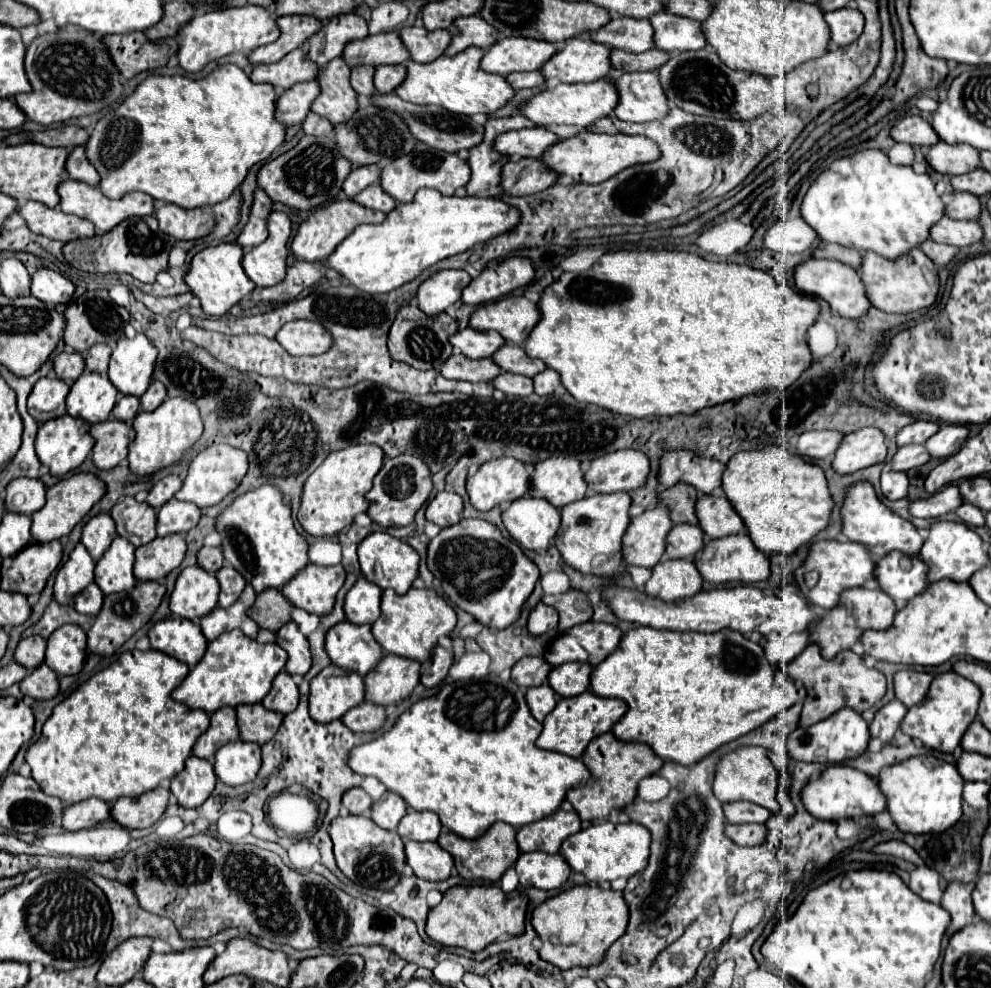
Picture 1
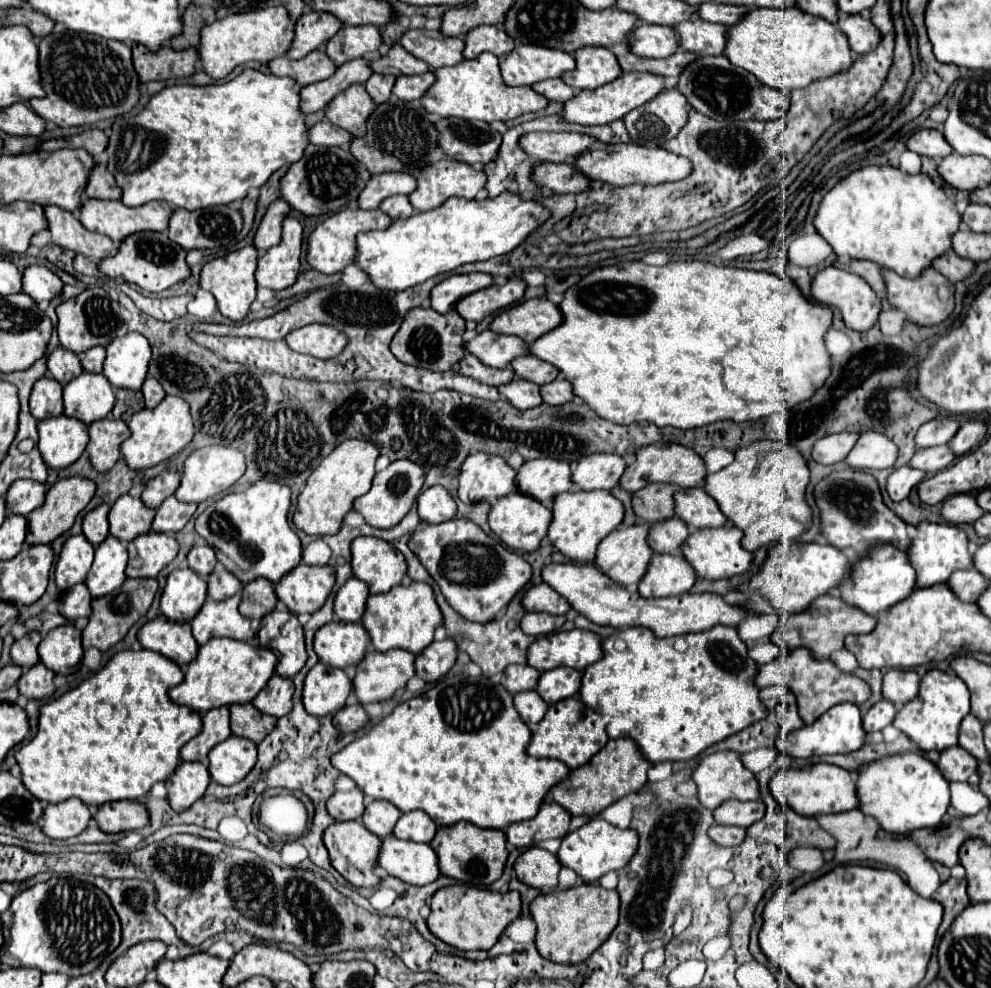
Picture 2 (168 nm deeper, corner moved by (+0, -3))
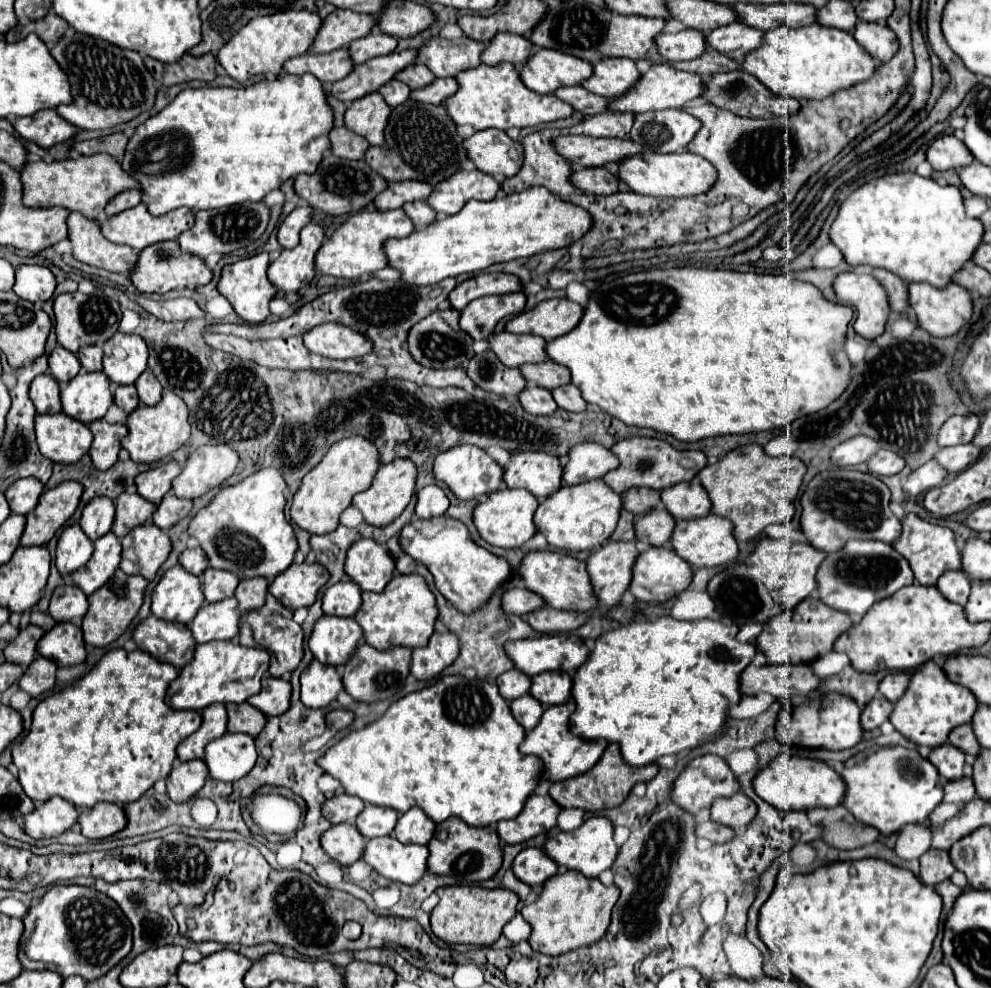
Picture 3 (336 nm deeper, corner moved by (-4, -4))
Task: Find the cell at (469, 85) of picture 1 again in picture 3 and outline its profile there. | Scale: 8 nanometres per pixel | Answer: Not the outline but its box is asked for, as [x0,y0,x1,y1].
[444,62,574,130]

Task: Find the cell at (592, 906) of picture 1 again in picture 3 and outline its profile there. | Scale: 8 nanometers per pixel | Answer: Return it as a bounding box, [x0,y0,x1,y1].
[520,870,620,956]

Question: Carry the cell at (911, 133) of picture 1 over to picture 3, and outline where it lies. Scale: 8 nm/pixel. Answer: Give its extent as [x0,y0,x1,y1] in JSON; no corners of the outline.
[926,136,974,170]

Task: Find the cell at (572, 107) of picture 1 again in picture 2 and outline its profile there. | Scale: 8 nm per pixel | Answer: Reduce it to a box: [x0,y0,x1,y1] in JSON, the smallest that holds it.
[562,71,668,125]

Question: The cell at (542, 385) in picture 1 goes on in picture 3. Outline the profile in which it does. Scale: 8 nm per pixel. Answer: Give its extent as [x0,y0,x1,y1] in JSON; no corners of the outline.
[552,384,586,412]

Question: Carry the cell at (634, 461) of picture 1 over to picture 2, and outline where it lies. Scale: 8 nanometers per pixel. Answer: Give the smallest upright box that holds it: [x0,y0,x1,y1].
[572,453,626,491]

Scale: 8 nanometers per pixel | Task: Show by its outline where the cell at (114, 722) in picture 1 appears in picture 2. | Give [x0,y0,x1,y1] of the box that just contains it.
[16,651,202,807]

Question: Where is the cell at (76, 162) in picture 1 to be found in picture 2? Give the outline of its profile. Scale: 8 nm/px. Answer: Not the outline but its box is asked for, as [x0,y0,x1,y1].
[86,163,122,201]

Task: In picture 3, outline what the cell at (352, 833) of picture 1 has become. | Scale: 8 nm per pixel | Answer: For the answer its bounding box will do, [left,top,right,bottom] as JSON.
[320,824,366,866]

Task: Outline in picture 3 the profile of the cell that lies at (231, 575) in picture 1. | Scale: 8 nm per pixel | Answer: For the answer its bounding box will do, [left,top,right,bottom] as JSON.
[202,568,240,602]

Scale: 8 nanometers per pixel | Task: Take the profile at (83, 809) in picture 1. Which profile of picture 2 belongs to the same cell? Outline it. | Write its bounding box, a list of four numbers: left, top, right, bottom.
[40,797,92,839]

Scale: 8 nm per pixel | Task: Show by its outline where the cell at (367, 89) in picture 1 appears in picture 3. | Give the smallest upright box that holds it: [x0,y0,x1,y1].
[378,80,410,108]

